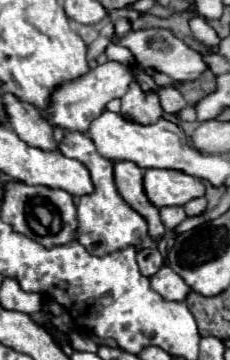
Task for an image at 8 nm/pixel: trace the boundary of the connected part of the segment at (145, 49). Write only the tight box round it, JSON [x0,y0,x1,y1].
[113,28,209,82]

